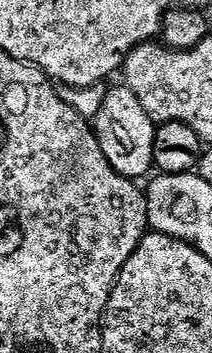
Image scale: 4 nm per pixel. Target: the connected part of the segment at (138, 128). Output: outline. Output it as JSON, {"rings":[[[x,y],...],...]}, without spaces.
{"rings":[[[119,83],[116,89],[108,88],[105,99],[93,118],[93,128],[95,137],[101,143],[101,151],[105,151],[105,159],[109,159],[109,163],[122,177],[140,179],[147,172],[152,172],[157,126],[149,119],[149,115],[145,115],[145,107],[141,107],[137,95],[133,95],[133,91],[126,84]]]}

